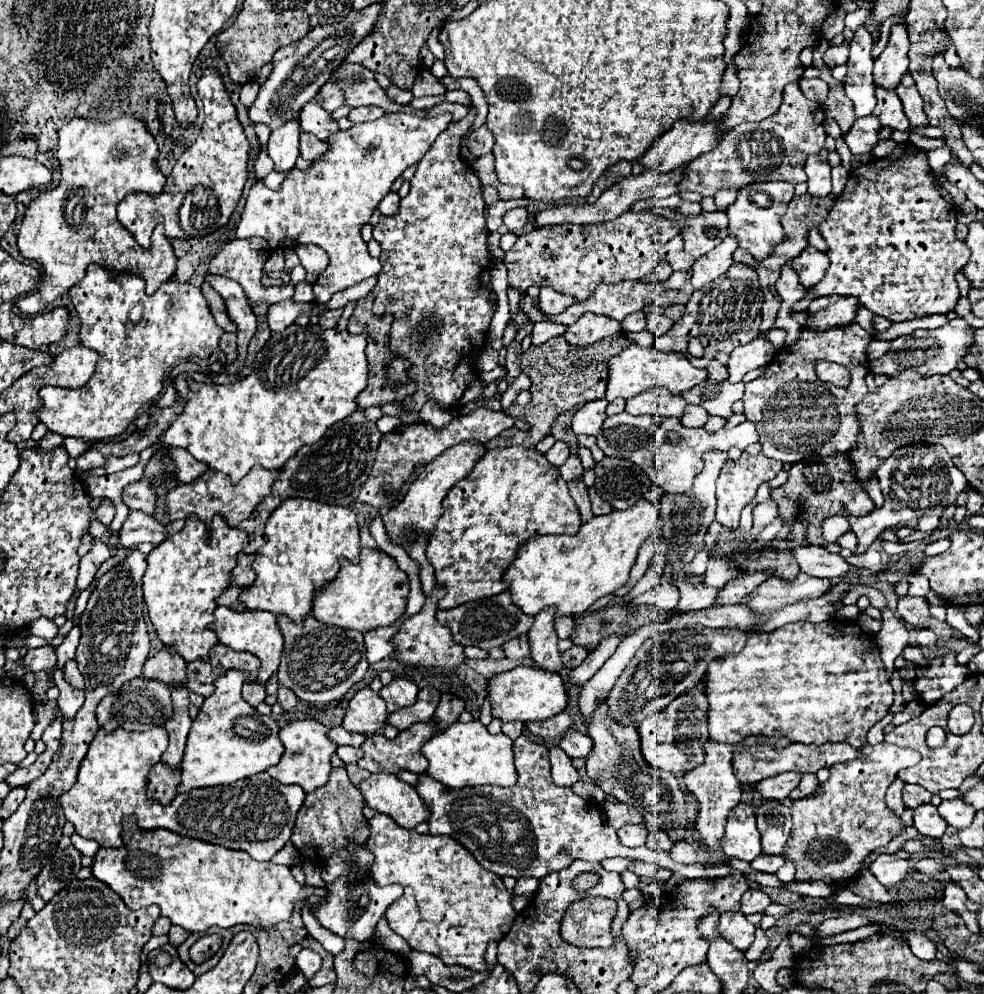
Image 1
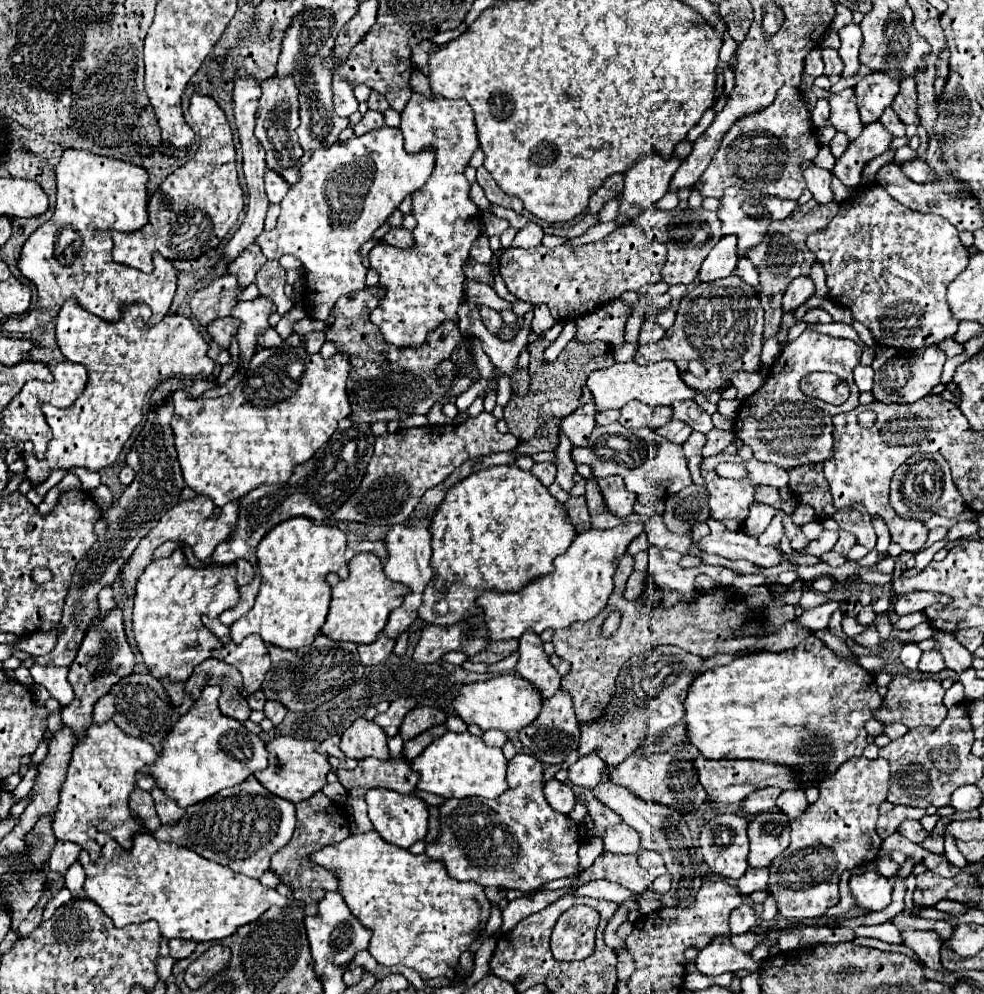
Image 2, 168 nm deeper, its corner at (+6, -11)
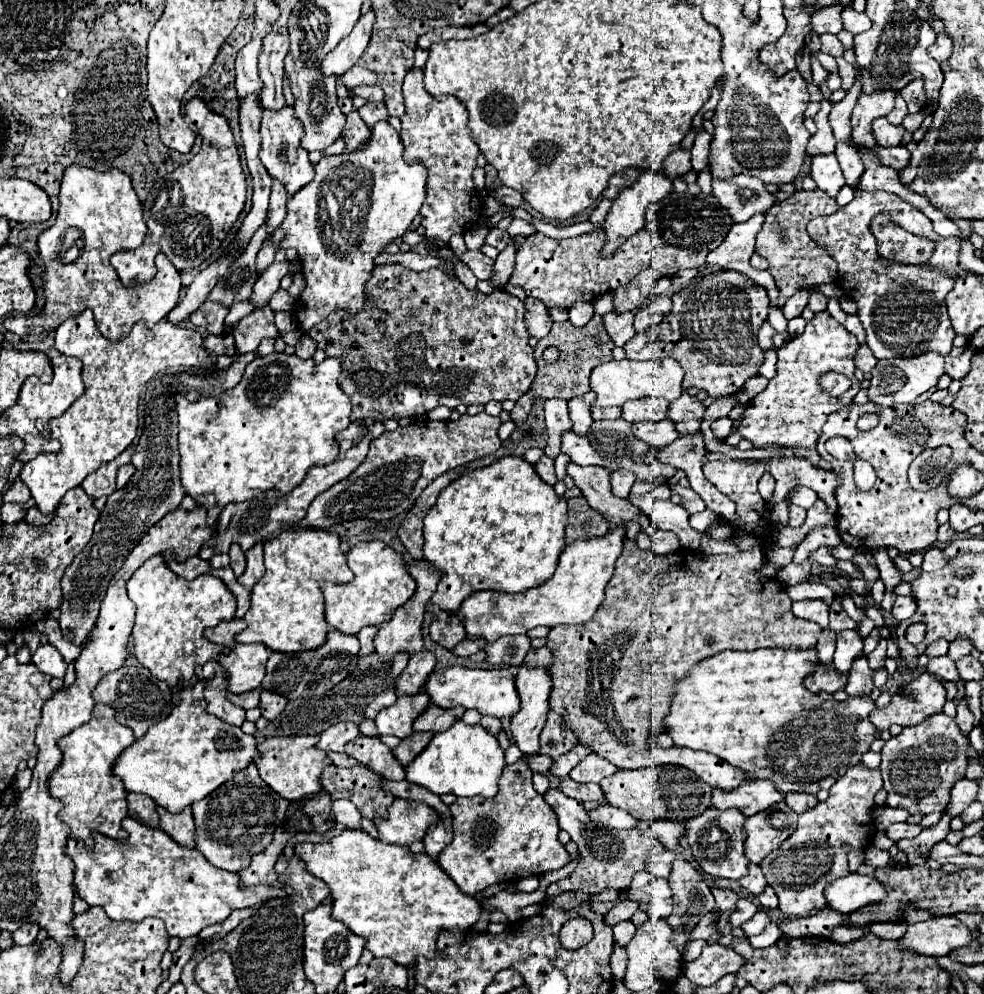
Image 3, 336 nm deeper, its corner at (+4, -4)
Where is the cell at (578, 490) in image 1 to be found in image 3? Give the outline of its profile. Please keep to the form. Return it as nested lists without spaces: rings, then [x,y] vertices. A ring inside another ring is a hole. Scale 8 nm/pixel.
[[[545,400],[545,424],[549,432],[549,440],[545,446],[545,456],[557,458],[561,452],[561,432],[571,430],[571,420],[567,412],[567,402],[565,400]]]

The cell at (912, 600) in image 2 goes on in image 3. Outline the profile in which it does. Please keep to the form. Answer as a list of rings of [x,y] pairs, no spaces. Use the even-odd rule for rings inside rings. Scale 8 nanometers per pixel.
[[[897,596],[895,604],[893,604],[893,610],[891,610],[893,618],[901,622],[901,620],[911,618],[913,612],[915,612],[915,600],[913,600],[913,596]]]

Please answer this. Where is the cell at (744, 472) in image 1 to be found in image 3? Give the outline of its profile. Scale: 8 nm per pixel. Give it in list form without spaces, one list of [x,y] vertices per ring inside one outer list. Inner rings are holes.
[[[729,460],[729,462],[707,462],[703,466],[703,472],[705,472],[705,478],[719,490],[723,492],[725,496],[729,496],[735,504],[737,504],[737,522],[731,524],[733,532],[743,532],[743,534],[751,534],[755,540],[757,540],[757,546],[749,552],[741,552],[739,550],[739,556],[699,556],[697,552],[693,550],[687,550],[687,548],[681,548],[677,552],[671,552],[671,554],[665,554],[665,556],[659,556],[655,554],[653,550],[641,550],[637,546],[635,540],[629,540],[625,538],[623,540],[623,552],[617,560],[617,570],[613,574],[613,578],[609,580],[607,588],[605,588],[605,600],[603,604],[599,606],[599,610],[595,612],[595,616],[587,622],[583,622],[581,626],[555,626],[549,630],[549,636],[547,636],[547,648],[553,652],[553,664],[547,668],[551,680],[553,680],[553,688],[551,688],[551,694],[549,694],[549,710],[557,712],[565,726],[569,730],[575,732],[579,744],[591,748],[591,752],[603,756],[605,760],[609,760],[611,764],[615,764],[617,768],[621,770],[637,770],[637,768],[645,768],[645,766],[665,766],[665,764],[671,764],[671,766],[683,766],[683,768],[689,768],[691,772],[695,772],[701,780],[705,780],[707,784],[711,786],[719,786],[723,790],[729,790],[729,788],[737,788],[737,784],[745,782],[745,776],[741,776],[741,772],[737,772],[737,768],[733,768],[731,764],[725,764],[721,760],[717,760],[717,756],[709,756],[707,752],[697,752],[697,750],[691,750],[691,748],[667,748],[667,750],[657,750],[657,748],[651,748],[649,742],[651,738],[661,730],[661,716],[665,712],[669,712],[669,692],[673,688],[673,680],[685,676],[685,672],[689,672],[689,668],[709,656],[715,656],[723,650],[759,650],[759,648],[791,648],[791,650],[807,650],[807,648],[815,648],[817,644],[817,638],[821,634],[821,626],[815,624],[815,622],[809,622],[809,620],[801,620],[797,618],[793,612],[791,612],[791,598],[787,596],[787,590],[783,584],[779,584],[775,578],[767,578],[767,576],[761,576],[759,570],[763,566],[763,558],[765,558],[765,552],[763,552],[763,546],[767,546],[771,542],[771,532],[773,532],[773,524],[769,520],[769,508],[765,506],[765,500],[761,498],[759,490],[757,490],[757,482],[761,480],[761,476],[765,474],[765,466],[763,464],[747,464],[743,460]]]

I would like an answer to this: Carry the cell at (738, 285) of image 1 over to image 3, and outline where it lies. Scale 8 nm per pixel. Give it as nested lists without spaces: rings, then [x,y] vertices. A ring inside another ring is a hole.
[[[717,270],[695,278],[687,288],[673,294],[673,308],[665,314],[663,322],[635,334],[623,348],[629,360],[675,358],[685,372],[685,390],[705,390],[709,398],[731,396],[749,378],[759,374],[765,358],[757,344],[757,332],[767,320],[767,314],[769,298],[763,286],[739,272]]]

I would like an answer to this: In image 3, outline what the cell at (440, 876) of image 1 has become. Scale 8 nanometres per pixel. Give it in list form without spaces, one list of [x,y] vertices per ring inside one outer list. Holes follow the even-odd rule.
[[[343,830],[339,836],[333,836],[327,842],[295,844],[295,854],[305,862],[309,874],[329,886],[333,920],[343,922],[353,934],[365,938],[365,948],[371,950],[377,958],[387,956],[401,966],[409,966],[415,956],[433,958],[437,952],[437,934],[443,928],[461,932],[471,928],[481,916],[479,902],[469,900],[469,896],[465,896],[457,884],[453,884],[453,880],[439,868],[439,864],[429,860],[427,854],[413,854],[405,846],[389,846],[371,838],[367,832]]]

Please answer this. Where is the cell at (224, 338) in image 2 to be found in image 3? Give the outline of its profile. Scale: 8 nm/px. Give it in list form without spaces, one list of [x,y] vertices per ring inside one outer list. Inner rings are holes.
[[[207,300],[197,312],[193,312],[193,316],[189,316],[189,322],[197,328],[205,328],[209,334],[223,334],[223,330],[225,330],[223,320],[225,320],[227,312],[229,312],[229,308],[225,304]]]

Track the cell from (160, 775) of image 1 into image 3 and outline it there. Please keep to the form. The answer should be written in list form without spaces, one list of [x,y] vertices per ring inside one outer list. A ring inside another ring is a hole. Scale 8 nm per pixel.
[[[129,792],[127,802],[129,802],[129,816],[133,816],[135,820],[139,820],[141,824],[145,824],[149,828],[159,828],[157,804],[149,796]]]

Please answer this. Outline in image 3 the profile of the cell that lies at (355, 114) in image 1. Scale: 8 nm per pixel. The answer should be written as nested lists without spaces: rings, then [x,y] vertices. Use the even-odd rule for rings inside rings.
[[[367,102],[365,106],[359,108],[359,114],[361,114],[361,118],[365,120],[365,124],[369,124],[371,128],[375,126],[375,122],[389,118],[387,108],[385,108],[383,102]]]

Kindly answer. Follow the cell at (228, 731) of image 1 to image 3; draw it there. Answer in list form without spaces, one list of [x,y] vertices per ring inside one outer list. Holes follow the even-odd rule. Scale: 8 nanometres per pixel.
[[[195,686],[181,692],[181,704],[165,720],[153,724],[143,738],[119,754],[113,764],[113,776],[123,780],[127,792],[147,794],[165,810],[181,812],[231,780],[235,772],[245,770],[255,756],[255,738],[207,714],[203,686]]]

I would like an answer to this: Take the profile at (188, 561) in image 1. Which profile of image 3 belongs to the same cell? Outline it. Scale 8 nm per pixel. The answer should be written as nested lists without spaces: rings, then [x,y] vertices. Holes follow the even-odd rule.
[[[153,556],[129,578],[127,594],[137,606],[133,626],[135,658],[155,678],[165,680],[171,688],[179,682],[179,678],[189,680],[197,664],[205,664],[209,660],[217,662],[221,654],[229,652],[229,648],[217,646],[203,638],[205,628],[235,618],[233,596],[229,596],[225,584],[221,584],[221,580],[217,580],[215,576],[205,574],[197,576],[197,580],[185,582],[167,568],[161,556]],[[190,640],[195,644],[195,652],[191,656],[185,656],[183,644]]]

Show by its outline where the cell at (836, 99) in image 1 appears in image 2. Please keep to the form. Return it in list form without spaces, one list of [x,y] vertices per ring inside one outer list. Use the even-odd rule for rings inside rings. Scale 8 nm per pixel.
[[[837,131],[837,133],[835,133],[835,137],[833,137],[833,141],[829,143],[829,147],[831,147],[833,155],[835,155],[835,157],[839,157],[839,155],[847,149],[847,143],[849,143],[849,137],[847,137],[843,131]]]

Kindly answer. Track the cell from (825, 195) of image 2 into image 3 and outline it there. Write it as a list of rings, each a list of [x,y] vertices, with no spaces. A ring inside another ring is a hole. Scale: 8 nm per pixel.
[[[835,154],[813,156],[811,176],[817,182],[817,186],[823,192],[827,192],[829,196],[837,196],[839,190],[845,186],[845,176],[843,176],[843,172],[839,168],[839,162],[837,162]]]

